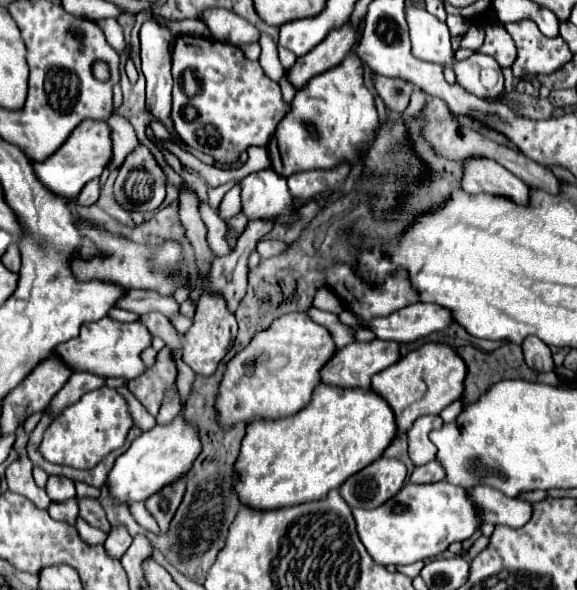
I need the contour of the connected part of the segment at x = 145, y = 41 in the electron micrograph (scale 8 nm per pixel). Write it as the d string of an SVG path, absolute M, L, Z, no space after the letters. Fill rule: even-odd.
M153 17L147 19L141 29L139 29L139 41L141 41L141 71L147 79L147 111L151 111L155 117L161 119L161 123L175 135L173 127L171 127L171 85L173 85L173 77L171 77L171 47L175 37L171 35L171 31L157 23Z

